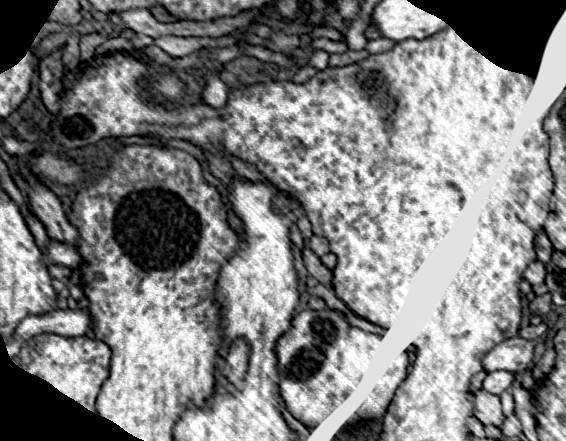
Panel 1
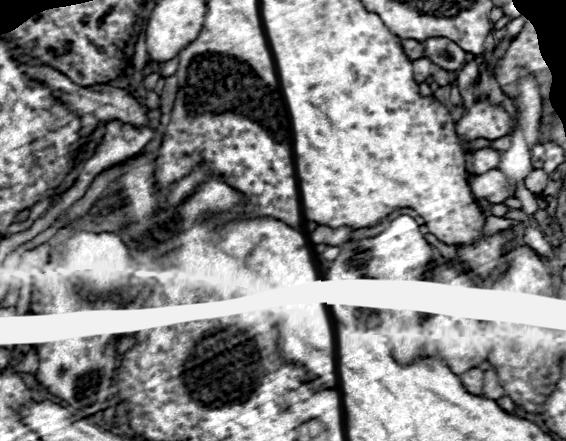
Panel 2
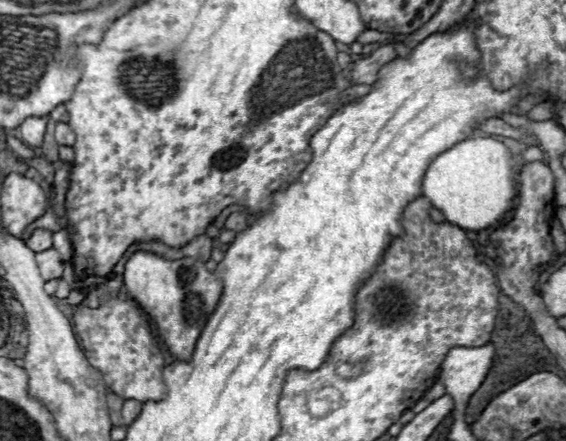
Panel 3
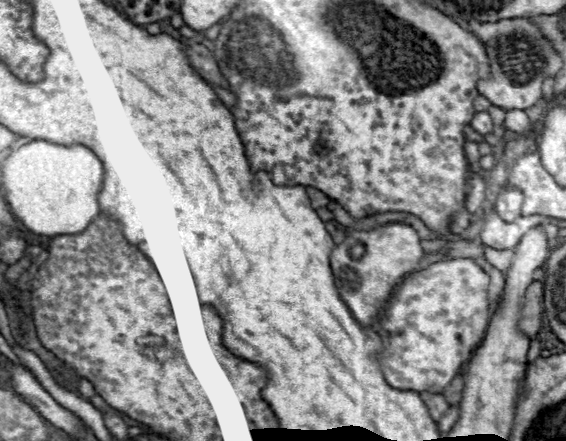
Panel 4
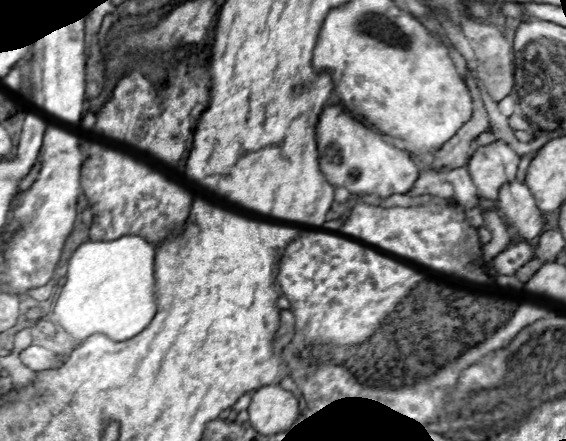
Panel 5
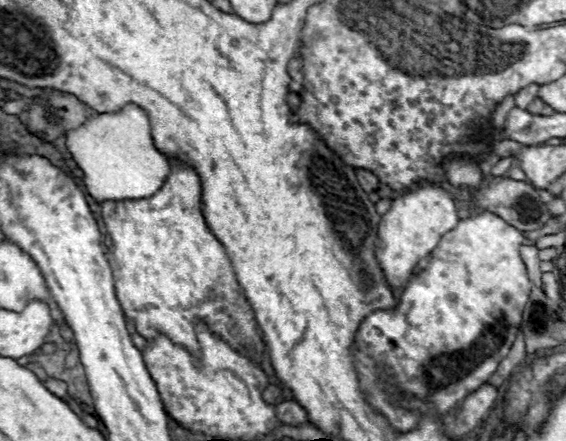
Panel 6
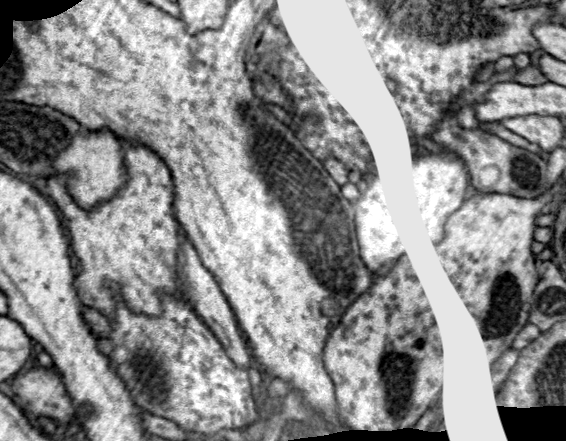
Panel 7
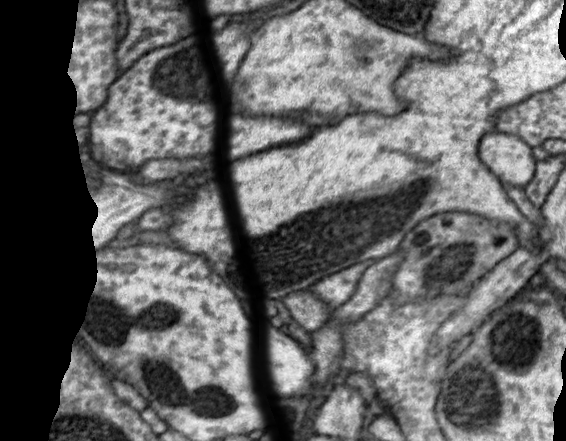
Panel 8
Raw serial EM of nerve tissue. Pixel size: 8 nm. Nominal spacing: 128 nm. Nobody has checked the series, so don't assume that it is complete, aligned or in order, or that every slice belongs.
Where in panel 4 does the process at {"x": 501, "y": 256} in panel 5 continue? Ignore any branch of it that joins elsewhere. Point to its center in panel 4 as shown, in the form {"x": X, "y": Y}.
{"x": 482, "y": 122}

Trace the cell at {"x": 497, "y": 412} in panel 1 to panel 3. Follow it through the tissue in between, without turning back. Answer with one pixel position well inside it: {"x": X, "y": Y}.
{"x": 49, "y": 264}

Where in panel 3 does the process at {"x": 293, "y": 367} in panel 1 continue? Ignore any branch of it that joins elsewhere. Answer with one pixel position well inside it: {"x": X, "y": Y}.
{"x": 177, "y": 295}

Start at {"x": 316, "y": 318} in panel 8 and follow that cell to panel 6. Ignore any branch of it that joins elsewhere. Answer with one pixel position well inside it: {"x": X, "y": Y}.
{"x": 370, "y": 181}

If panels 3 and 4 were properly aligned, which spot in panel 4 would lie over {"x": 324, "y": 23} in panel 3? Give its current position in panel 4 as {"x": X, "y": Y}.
{"x": 228, "y": 3}

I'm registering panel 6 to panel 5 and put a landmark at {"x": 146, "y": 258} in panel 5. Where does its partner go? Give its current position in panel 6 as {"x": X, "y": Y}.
{"x": 157, "y": 173}

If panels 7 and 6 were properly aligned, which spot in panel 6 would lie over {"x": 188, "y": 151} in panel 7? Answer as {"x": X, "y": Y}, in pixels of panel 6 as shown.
{"x": 218, "y": 144}

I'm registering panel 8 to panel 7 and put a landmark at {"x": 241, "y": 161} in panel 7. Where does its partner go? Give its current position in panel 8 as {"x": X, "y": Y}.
{"x": 323, "y": 210}

